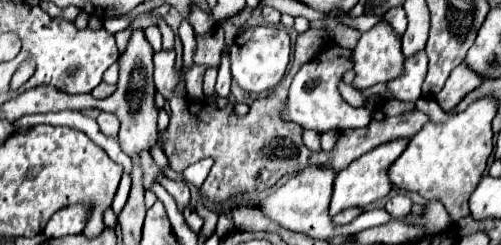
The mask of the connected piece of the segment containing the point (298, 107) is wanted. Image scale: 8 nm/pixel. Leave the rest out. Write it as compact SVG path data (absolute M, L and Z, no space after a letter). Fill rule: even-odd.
M327 44L325 50L311 62L307 62L293 78L293 84L289 88L289 98L285 104L285 110L281 112L283 120L299 124L303 130L315 130L315 132L329 132L329 130L353 130L353 128L365 128L371 122L371 110L375 104L379 104L379 96L371 98L371 104L365 108L353 108L349 106L339 90L337 82L343 78L347 70L351 70L353 58L351 50L343 50L337 44Z

